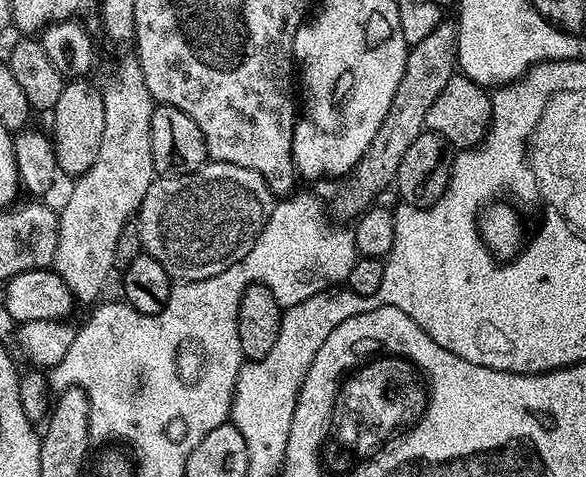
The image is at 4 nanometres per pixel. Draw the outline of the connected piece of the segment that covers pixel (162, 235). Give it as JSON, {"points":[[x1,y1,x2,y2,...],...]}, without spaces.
{"points":[[219,160,207,162,195,172,162,174,148,186,142,204,136,213,136,223,142,251,147,252,170,275,171,281,203,280,212,278,232,262,240,262,256,242,270,216,272,193,256,170,244,170,244,166,232,166]]}

